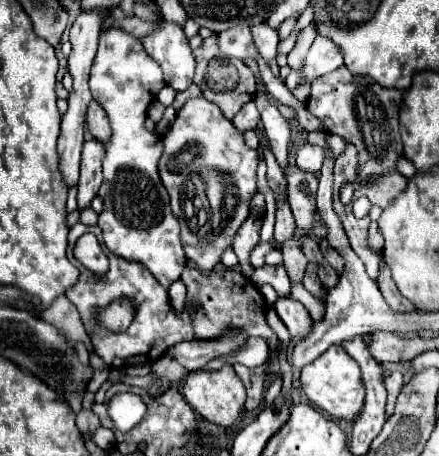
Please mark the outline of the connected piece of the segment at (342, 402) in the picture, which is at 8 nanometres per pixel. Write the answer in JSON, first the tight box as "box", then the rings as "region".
{"box":[301,345,365,421],"region":[[[331,345],[323,355],[301,369],[301,387],[315,407],[337,419],[353,421],[365,405],[365,385],[361,379],[361,369],[343,351],[341,345]]]}

